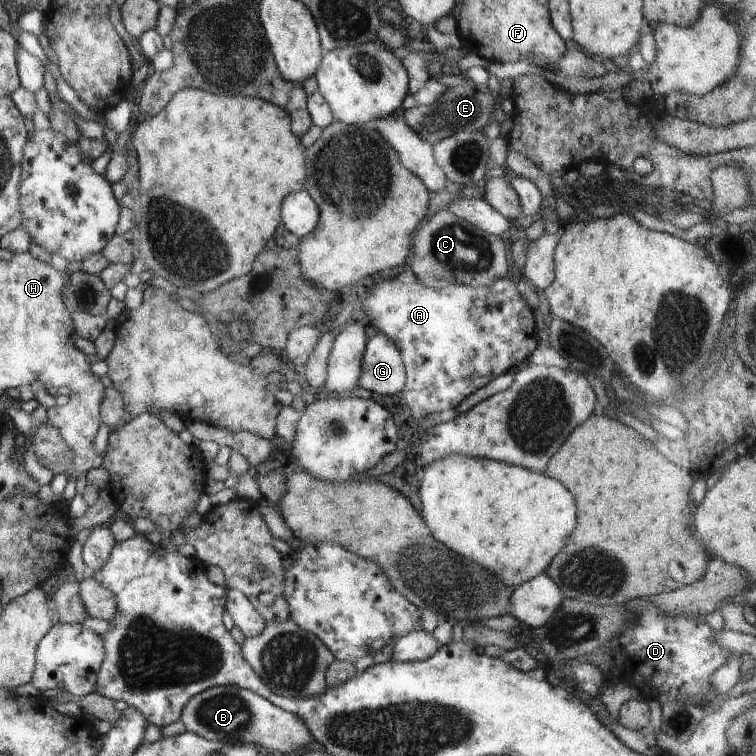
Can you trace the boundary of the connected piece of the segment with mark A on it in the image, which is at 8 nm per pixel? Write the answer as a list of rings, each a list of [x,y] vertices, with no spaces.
[[[508,276],[497,278],[490,287],[452,283],[436,289],[424,286],[418,280],[404,283],[396,278],[380,280],[371,289],[356,291],[355,303],[364,310],[367,323],[379,328],[400,351],[406,376],[401,390],[402,403],[410,407],[414,418],[420,420],[440,411],[455,409],[475,390],[529,361],[540,343],[539,332],[534,312],[516,286],[517,280]]]

